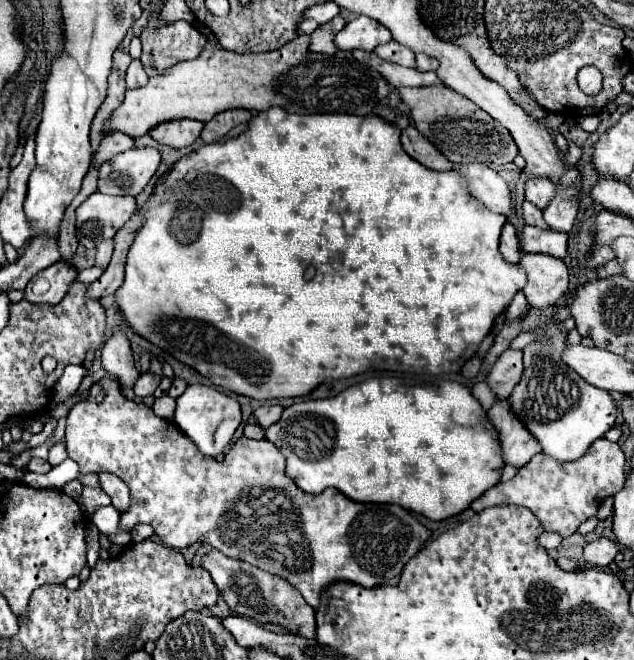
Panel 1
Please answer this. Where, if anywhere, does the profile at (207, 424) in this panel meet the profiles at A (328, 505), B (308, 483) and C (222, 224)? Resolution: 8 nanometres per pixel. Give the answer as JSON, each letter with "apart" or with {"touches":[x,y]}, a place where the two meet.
{"A":{"touches":[191,440]},"B":"apart","C":{"touches":[222,389]}}

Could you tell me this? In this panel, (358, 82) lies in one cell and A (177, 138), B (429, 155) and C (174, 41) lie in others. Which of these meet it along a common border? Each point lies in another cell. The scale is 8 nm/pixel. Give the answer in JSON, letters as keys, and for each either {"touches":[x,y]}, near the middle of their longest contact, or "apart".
{"A":{"touches":[175,120]},"B":"apart","C":{"touches":[180,62]}}

